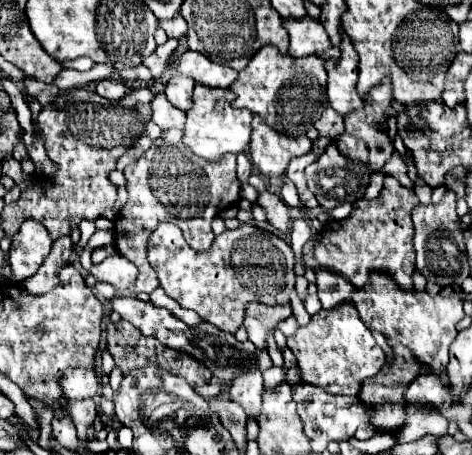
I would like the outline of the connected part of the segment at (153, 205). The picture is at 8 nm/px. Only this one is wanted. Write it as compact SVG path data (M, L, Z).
M173 129L163 131L153 147L149 147L149 151L137 159L137 163L129 165L123 175L127 177L129 201L115 221L115 247L139 269L131 293L151 293L159 285L157 273L149 265L147 255L143 255L147 251L151 233L161 221L171 221L183 231L187 243L195 251L207 251L215 239L211 223L223 209L221 193L241 193L241 183L235 175L235 157L227 155L221 163L205 163L205 159L197 159L197 155L183 145L181 131Z

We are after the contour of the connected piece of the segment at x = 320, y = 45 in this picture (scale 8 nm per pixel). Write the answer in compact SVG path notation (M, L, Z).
M305 17L299 21L285 19L285 29L289 31L289 37L291 37L289 55L295 59L305 57L305 55L319 55L325 49L333 47L321 23L311 17Z

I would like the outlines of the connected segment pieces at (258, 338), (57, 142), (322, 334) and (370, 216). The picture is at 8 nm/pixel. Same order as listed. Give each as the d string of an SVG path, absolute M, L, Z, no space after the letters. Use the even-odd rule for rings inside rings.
M249 305L245 311L245 327L249 331L249 341L257 349L267 349L267 335L271 329L277 329L279 321L291 317L291 307L265 307L265 305Z
M67 89L61 91L53 103L43 107L37 117L39 129L45 137L47 155L59 169L51 179L51 185L45 185L45 193L43 187L39 187L41 191L25 191L15 203L5 205L5 235L13 235L21 223L33 219L45 225L51 239L57 241L71 235L71 227L79 225L81 219L95 221L103 211L111 211L117 199L117 187L109 181L109 173L115 169L117 159L125 149L141 137L151 119L151 107L149 115L137 107L141 101L149 101L151 105L153 97L155 95L149 89L133 89L121 101L107 101L95 91Z
M345 303L345 307L335 309L321 309L315 313L309 325L299 327L297 333L287 339L287 347L297 359L301 379L319 385L333 395L357 395L363 381L381 369L377 367L377 361L385 361L381 347L361 321L353 303Z
M387 175L383 191L379 193L377 199L355 199L353 211L349 217L341 221L331 221L323 233L321 233L321 243L315 247L315 259L317 265L349 279L357 289L363 289L371 277L373 271L387 273L403 291L413 291L413 271L415 271L415 249L413 249L413 221L409 219L411 209L419 203L417 195L409 189L405 189L395 177Z

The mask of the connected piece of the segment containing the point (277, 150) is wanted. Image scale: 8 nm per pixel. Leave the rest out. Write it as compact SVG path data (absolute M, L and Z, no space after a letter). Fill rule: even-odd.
M253 115L253 133L249 147L251 161L257 165L259 173L269 179L283 179L289 163L295 157L313 153L313 141L309 137L285 139L285 135L269 131L259 115Z

